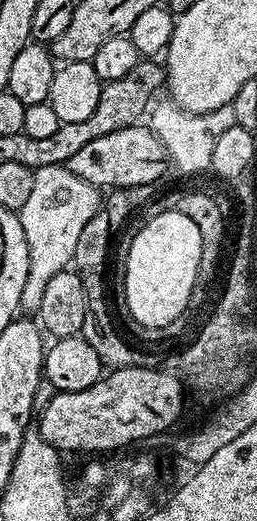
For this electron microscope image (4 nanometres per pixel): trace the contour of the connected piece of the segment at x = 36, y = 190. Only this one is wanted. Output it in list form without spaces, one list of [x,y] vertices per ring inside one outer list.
[[[66,165],[38,167],[33,170],[32,176],[34,186],[30,198],[18,212],[28,246],[28,276],[20,298],[20,311],[24,313],[39,312],[42,289],[46,289],[50,277],[54,277],[72,263],[78,233],[82,233],[86,221],[90,221],[90,217],[94,217],[94,213],[102,207],[98,188],[74,177],[74,173],[70,173]]]

